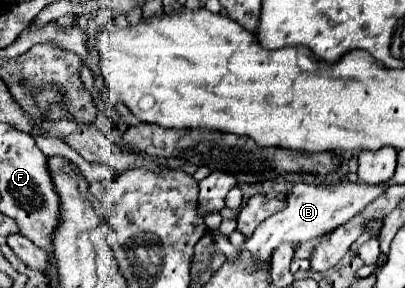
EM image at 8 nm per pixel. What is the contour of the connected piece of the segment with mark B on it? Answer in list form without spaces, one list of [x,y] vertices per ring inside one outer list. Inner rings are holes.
[[[360,181],[356,183],[340,183],[340,185],[306,185],[306,183],[298,183],[294,185],[292,193],[286,199],[286,209],[268,217],[264,223],[260,223],[256,227],[256,231],[246,239],[246,243],[242,245],[254,259],[256,267],[268,265],[272,261],[274,251],[278,249],[280,243],[290,243],[292,247],[298,247],[310,239],[316,239],[320,235],[332,233],[336,227],[344,225],[346,221],[350,221],[358,211],[362,211],[370,201],[374,201],[376,197],[380,197],[384,193],[388,185],[380,185],[380,187],[368,187]]]

